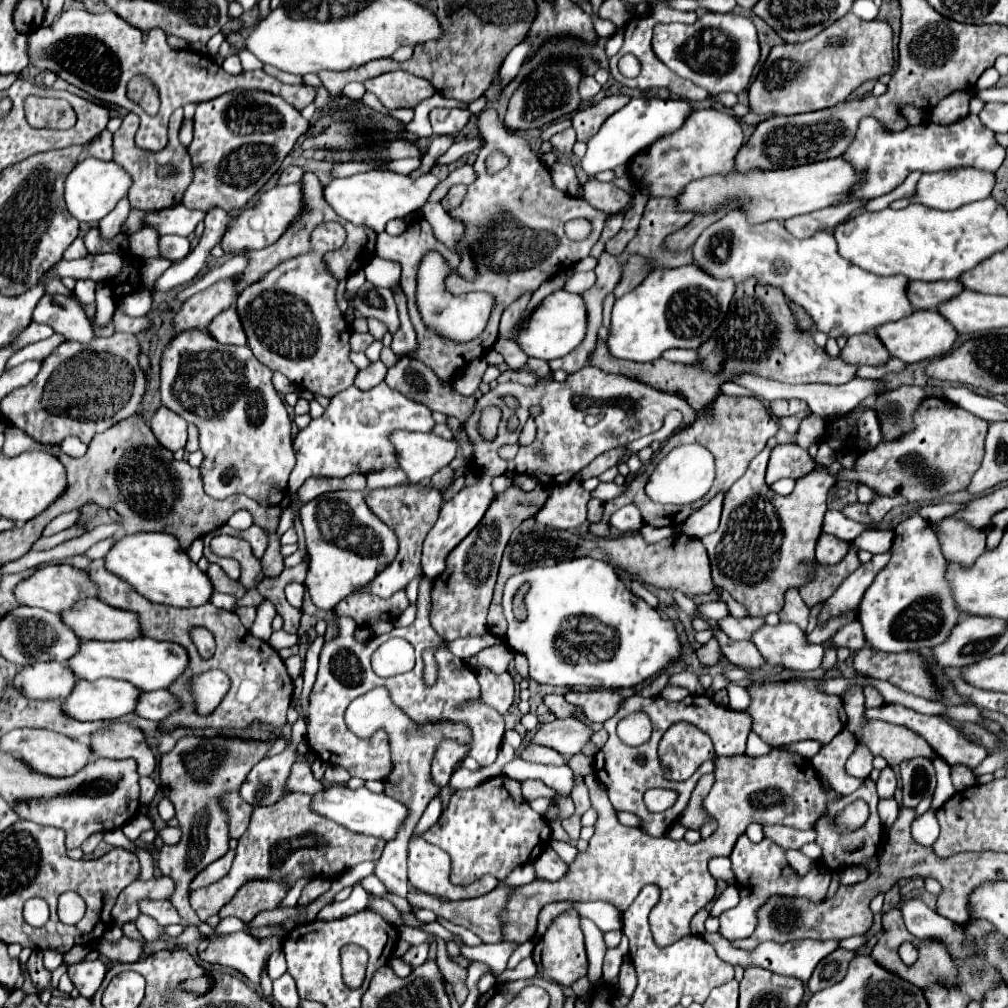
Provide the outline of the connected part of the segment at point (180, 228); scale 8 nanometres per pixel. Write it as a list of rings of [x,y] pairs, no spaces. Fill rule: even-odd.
[[[184,205],[168,207],[164,211],[152,211],[148,213],[142,221],[144,227],[154,227],[158,231],[158,237],[162,235],[190,235],[200,221],[204,221],[206,213],[204,211],[192,211],[186,209]]]

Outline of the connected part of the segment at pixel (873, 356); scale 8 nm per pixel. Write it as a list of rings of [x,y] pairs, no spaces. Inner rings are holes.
[[[862,333],[852,335],[848,339],[846,347],[840,351],[840,359],[854,367],[860,367],[860,365],[884,365],[890,359],[890,355],[876,335]]]

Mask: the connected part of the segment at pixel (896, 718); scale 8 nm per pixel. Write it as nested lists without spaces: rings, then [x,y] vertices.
[[[886,703],[886,705],[874,707],[874,709],[866,709],[864,711],[864,719],[868,719],[868,721],[870,719],[884,719],[884,721],[890,721],[890,723],[906,723],[906,727],[912,729],[912,731],[916,731],[918,735],[922,735],[928,741],[928,745],[934,749],[934,753],[938,757],[942,757],[950,767],[964,765],[968,769],[974,769],[976,765],[980,765],[986,759],[986,749],[984,747],[966,741],[966,737],[962,737],[952,725],[948,725],[938,715],[922,715],[922,713],[914,711],[914,709],[906,709],[902,705],[890,705],[890,703]]]

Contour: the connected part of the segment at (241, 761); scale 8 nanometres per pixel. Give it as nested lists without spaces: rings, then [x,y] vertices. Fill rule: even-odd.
[[[182,737],[176,747],[166,753],[160,759],[160,779],[162,779],[162,789],[164,795],[174,803],[176,807],[176,819],[182,821],[182,839],[176,845],[162,845],[156,857],[156,865],[160,869],[162,875],[170,877],[174,881],[174,893],[170,895],[170,903],[178,909],[178,913],[188,919],[188,921],[198,921],[196,913],[190,907],[188,901],[188,885],[190,881],[196,877],[196,873],[200,873],[202,869],[206,869],[212,861],[220,859],[226,851],[228,851],[228,823],[226,823],[226,813],[220,807],[220,797],[226,791],[238,791],[242,781],[246,779],[246,775],[250,773],[250,769],[262,761],[262,757],[266,755],[266,751],[270,749],[272,743],[258,743],[258,741],[240,741],[240,739],[224,739],[224,737],[214,737],[214,739],[202,739],[202,737]]]

